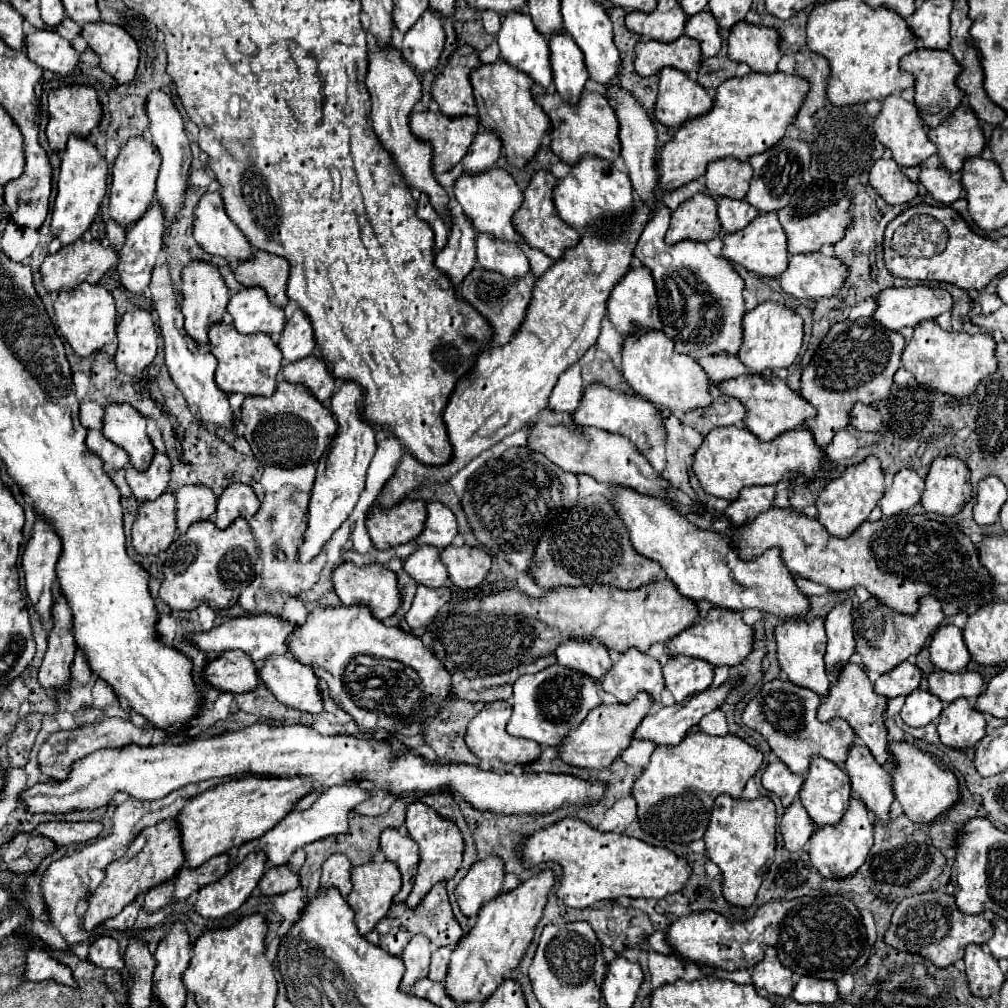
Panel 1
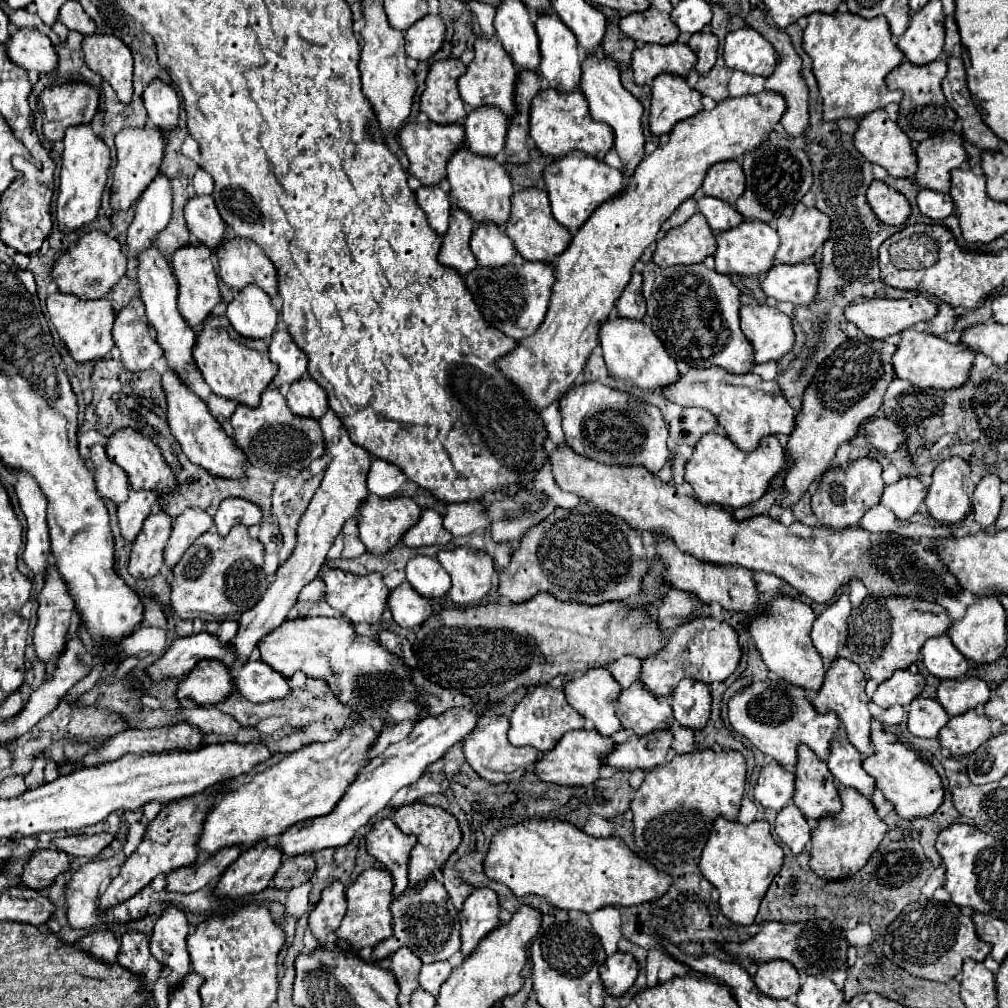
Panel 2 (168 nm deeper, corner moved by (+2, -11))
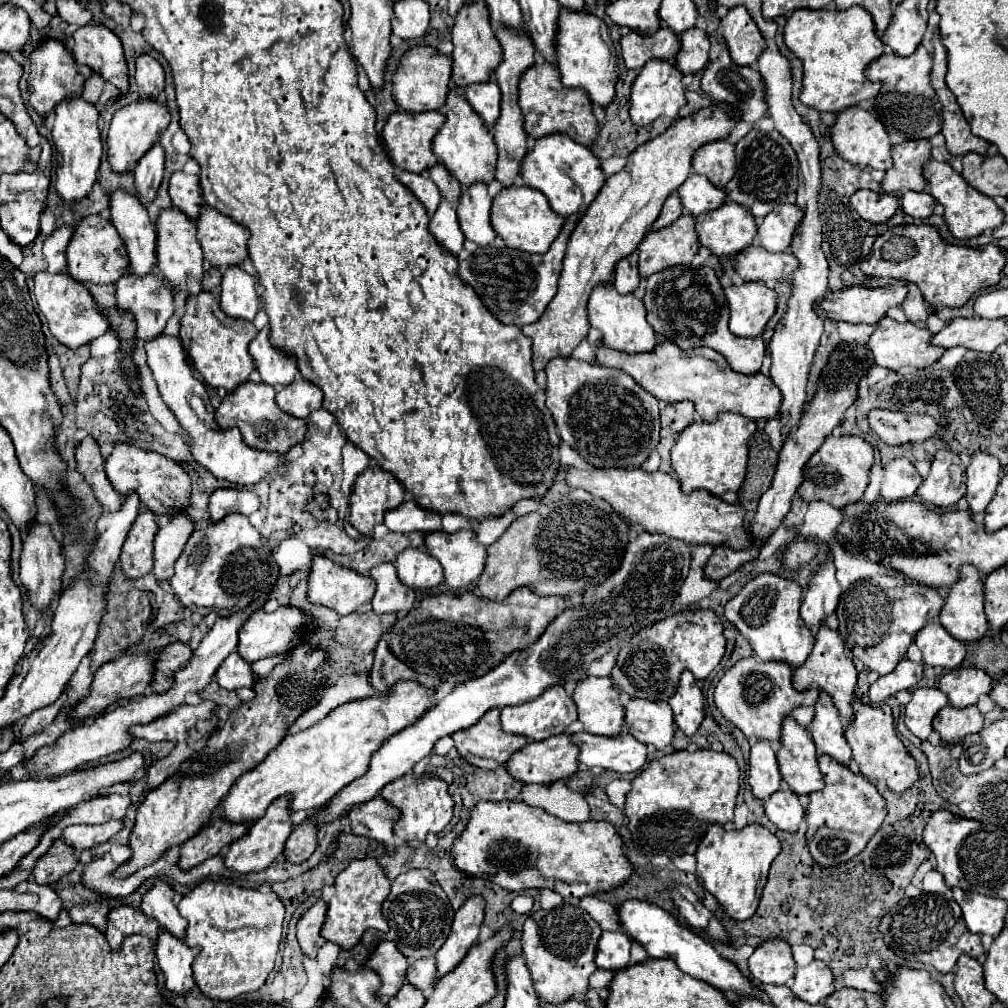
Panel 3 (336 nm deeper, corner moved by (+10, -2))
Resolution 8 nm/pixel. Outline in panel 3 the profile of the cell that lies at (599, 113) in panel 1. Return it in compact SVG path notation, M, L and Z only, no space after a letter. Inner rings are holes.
M546 61L542 65L528 67L528 71L524 71L520 79L518 93L520 93L520 109L524 113L524 127L530 137L540 139L548 133L564 133L576 143L586 147L596 141L598 121L592 115L592 103L588 93L582 87L566 89L560 83L560 73L556 65Z

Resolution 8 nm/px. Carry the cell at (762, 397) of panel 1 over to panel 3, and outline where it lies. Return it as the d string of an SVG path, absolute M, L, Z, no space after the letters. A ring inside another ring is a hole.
M670 339L658 343L650 353L624 353L606 347L604 343L596 343L596 357L594 363L604 367L616 367L626 371L640 383L646 391L650 391L658 401L664 403L678 403L678 401L692 401L696 413L704 421L716 421L716 417L724 411L744 415L752 421L756 419L770 419L780 411L780 389L772 383L770 377L756 373L756 375L742 375L736 373L728 361L712 351L710 347L696 347L688 349L686 353L678 349L678 345Z

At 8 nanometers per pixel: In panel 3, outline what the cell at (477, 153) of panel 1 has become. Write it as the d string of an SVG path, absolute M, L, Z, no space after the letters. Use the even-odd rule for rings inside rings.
M494 79L484 83L472 83L466 89L466 99L474 107L474 111L484 119L488 127L492 127L500 115L500 87Z

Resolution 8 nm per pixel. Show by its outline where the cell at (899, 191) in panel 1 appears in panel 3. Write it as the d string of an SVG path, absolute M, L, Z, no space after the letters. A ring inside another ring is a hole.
M864 189L856 191L850 203L864 221L874 223L874 225L886 223L900 207L900 201L894 195L882 195L882 193L864 191Z

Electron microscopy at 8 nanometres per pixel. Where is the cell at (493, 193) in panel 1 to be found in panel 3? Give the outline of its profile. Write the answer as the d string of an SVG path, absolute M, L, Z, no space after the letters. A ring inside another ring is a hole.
M450 89L446 99L446 123L438 131L438 135L432 141L434 155L440 163L448 167L448 171L464 185L472 185L476 181L490 183L496 175L496 143L490 129L484 125L480 115L472 111L472 107L466 103L462 95L458 95L454 89Z

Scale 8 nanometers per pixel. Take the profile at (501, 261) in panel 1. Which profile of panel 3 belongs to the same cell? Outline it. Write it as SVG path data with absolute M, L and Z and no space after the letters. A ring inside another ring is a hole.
M472 183L472 187L466 187L458 205L458 221L464 237L482 247L490 245L496 237L490 225L490 207L492 199L486 183Z

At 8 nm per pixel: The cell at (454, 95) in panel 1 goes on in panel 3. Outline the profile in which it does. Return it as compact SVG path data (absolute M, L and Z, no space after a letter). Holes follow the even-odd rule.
M412 47L408 49L400 61L398 69L392 75L392 97L394 101L412 113L420 111L440 111L446 103L448 95L448 81L452 71L452 59L446 55L440 55L434 47Z

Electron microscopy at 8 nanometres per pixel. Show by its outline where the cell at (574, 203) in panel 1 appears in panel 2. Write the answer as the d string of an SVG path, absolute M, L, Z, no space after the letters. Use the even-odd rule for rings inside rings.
M570 152L568 156L550 164L544 172L544 182L554 218L570 232L576 232L586 218L590 218L594 208L626 190L626 180L620 170L610 168L606 162L584 156L584 152Z

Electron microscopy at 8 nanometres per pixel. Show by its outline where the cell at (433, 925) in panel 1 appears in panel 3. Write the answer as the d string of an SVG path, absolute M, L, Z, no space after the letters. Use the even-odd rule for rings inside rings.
M412 869L408 873L398 875L392 881L392 891L382 905L382 915L388 921L390 931L388 933L368 931L362 935L362 943L372 951L380 941L392 941L398 947L398 951L408 961L412 961L406 973L406 981L416 989L428 993L434 987L434 971L436 971L434 955L444 945L444 939L448 939L452 917L454 917L450 899L446 897L444 889L438 885L434 873L428 869Z

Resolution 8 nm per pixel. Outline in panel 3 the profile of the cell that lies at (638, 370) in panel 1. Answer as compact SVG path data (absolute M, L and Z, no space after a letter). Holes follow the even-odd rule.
M600 285L592 289L592 295L588 299L588 321L592 327L596 327L602 333L604 345L612 349L638 353L638 351L652 351L656 347L654 329L646 321L642 299L638 299L634 293L620 295L614 289L614 285Z

